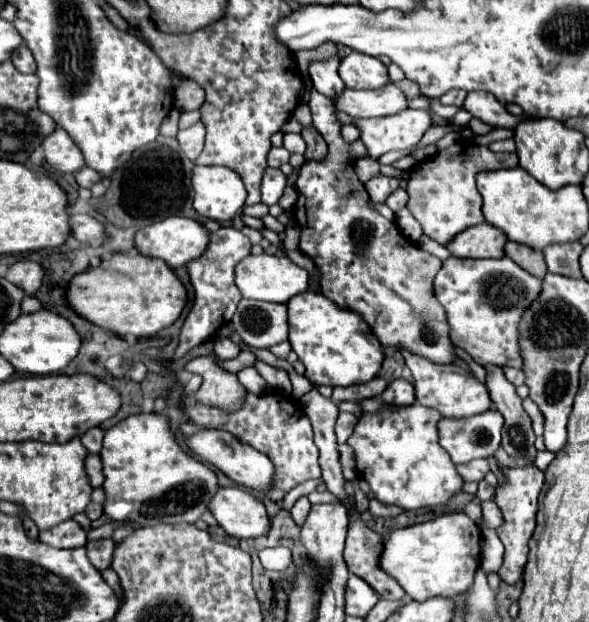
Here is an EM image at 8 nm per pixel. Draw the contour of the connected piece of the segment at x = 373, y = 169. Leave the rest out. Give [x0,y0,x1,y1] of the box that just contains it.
[356,157,380,183]

